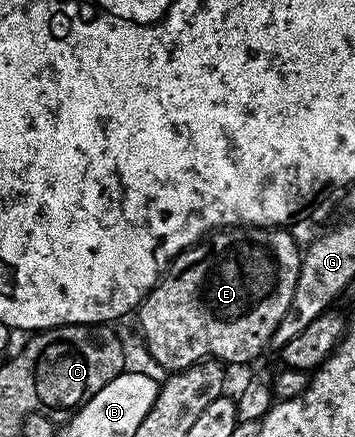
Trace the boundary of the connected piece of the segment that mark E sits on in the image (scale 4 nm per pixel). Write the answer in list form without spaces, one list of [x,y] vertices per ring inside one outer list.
[[[234,226],[224,230],[217,230],[208,238],[188,248],[185,252],[180,252],[173,263],[165,269],[157,285],[145,295],[145,299],[137,305],[135,317],[137,324],[141,327],[141,336],[145,339],[145,348],[149,351],[149,356],[161,368],[166,368],[166,373],[182,372],[184,368],[190,368],[192,364],[200,364],[203,360],[216,360],[229,364],[245,364],[248,360],[253,360],[266,347],[270,347],[275,330],[279,322],[283,322],[283,314],[287,314],[287,306],[291,306],[291,298],[295,294],[295,282],[299,278],[301,269],[302,249],[297,249],[297,240],[291,233],[285,232],[284,227],[280,228],[251,228],[248,226]]]

